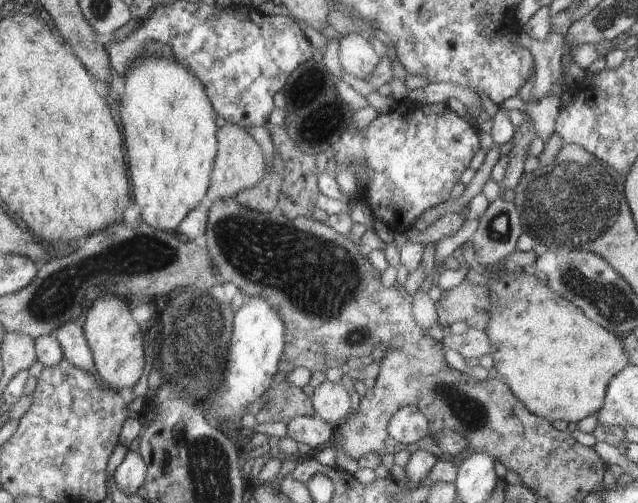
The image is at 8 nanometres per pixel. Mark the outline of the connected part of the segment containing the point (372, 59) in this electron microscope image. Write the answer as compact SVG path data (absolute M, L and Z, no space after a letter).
M351 32L339 38L339 60L346 73L364 80L381 58L366 36Z

